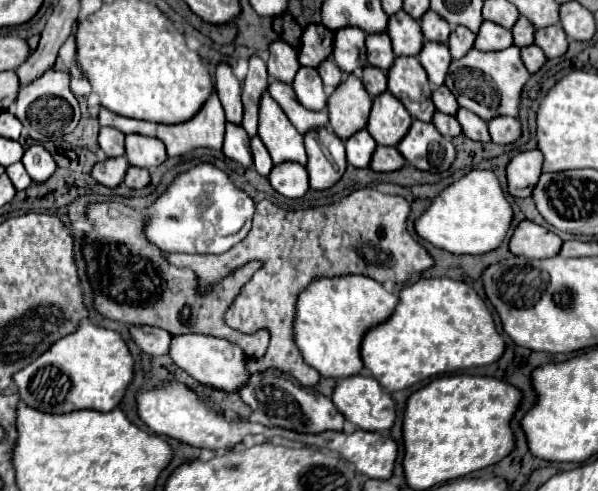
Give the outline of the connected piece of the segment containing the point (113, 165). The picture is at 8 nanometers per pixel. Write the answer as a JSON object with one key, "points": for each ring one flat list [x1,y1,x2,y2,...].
{"points":[[121,156,121,158,109,158,109,160,105,160,105,162,95,164,91,176,93,176,101,186,117,188,117,186,123,182,123,176,125,176,127,168,129,168,129,164,127,164,125,156]]}

